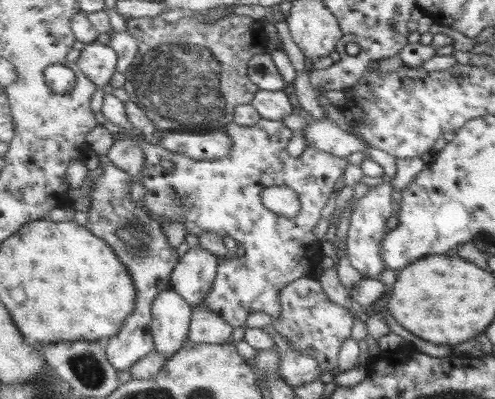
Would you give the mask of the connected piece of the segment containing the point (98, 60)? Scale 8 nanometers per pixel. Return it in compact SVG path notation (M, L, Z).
M92 42L81 49L81 56L76 62L79 73L85 74L96 85L96 93L92 95L92 112L102 110L104 92L103 87L111 85L113 76L118 72L119 57L116 50L109 44Z

